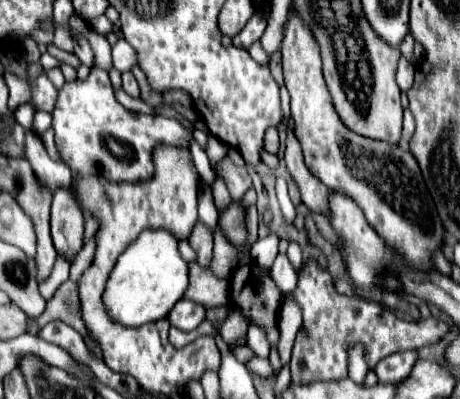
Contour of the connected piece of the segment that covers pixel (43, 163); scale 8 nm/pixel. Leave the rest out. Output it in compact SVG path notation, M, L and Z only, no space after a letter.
M30 130L26 134L26 158L30 160L36 176L40 176L40 180L44 184L48 184L50 190L54 190L60 184L68 186L72 182L70 168L66 164L62 164L62 162L54 162L48 156L42 140L34 132L30 132Z

